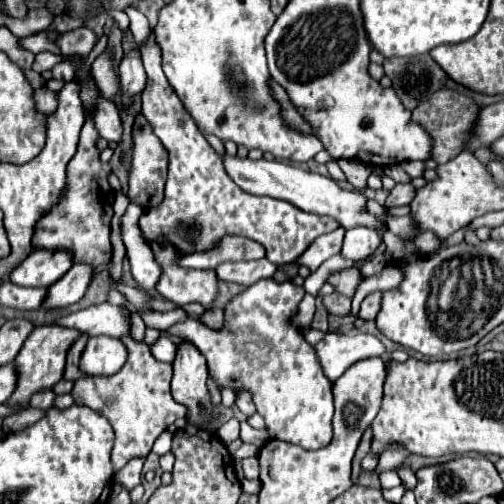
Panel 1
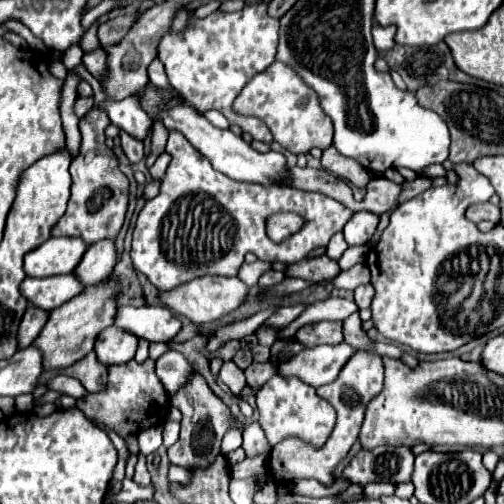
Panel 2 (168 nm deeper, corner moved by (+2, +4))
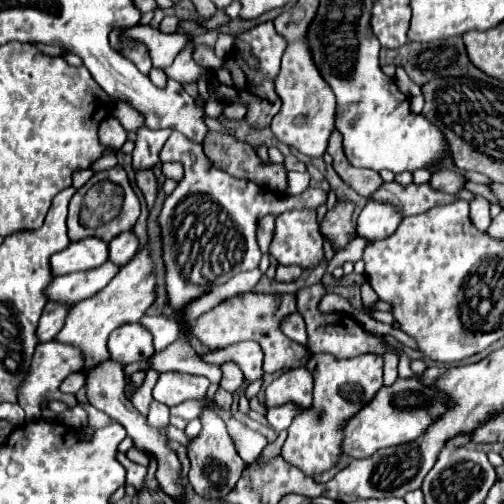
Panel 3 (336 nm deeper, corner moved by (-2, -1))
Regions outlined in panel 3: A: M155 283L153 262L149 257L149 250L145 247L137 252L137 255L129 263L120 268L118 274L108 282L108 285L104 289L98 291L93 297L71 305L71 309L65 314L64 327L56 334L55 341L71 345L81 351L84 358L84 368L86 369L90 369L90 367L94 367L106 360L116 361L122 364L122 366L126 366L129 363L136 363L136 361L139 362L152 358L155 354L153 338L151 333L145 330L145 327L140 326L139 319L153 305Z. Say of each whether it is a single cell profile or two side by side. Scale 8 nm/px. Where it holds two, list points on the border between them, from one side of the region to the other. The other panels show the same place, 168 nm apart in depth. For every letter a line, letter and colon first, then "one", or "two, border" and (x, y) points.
A: two, border (138, 322), (134, 321), (120, 325), (107, 337), (106, 348), (109, 359)

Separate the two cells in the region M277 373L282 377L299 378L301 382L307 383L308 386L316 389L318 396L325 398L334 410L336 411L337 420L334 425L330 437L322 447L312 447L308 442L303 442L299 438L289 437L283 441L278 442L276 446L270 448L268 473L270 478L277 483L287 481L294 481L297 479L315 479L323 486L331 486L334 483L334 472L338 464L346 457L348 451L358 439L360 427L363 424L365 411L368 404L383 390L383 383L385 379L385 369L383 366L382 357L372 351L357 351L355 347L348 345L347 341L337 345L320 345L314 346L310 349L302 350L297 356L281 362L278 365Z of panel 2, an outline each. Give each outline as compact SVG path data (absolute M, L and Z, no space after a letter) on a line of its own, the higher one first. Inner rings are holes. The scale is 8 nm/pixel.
M347 341L337 345L314 346L302 350L287 362L282 361L278 365L277 373L282 377L299 378L308 386L318 388L335 380L346 361L357 352Z
M359 351L351 356L332 382L316 389L318 396L325 398L336 411L337 420L330 437L322 447L312 447L299 438L289 437L270 448L268 473L277 483L297 479L315 479L323 486L334 483L334 472L338 464L358 439L368 404L383 390L385 369L382 357L372 351Z

